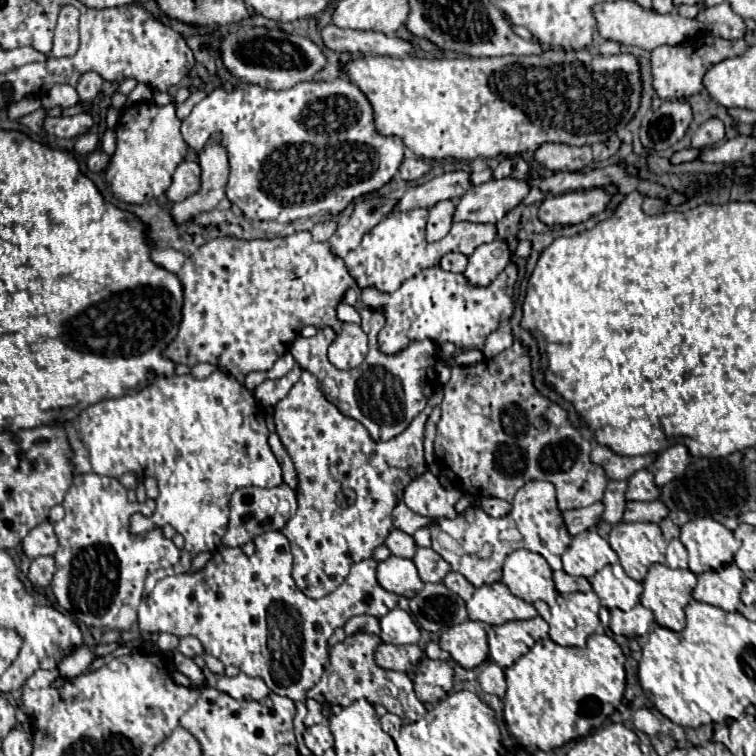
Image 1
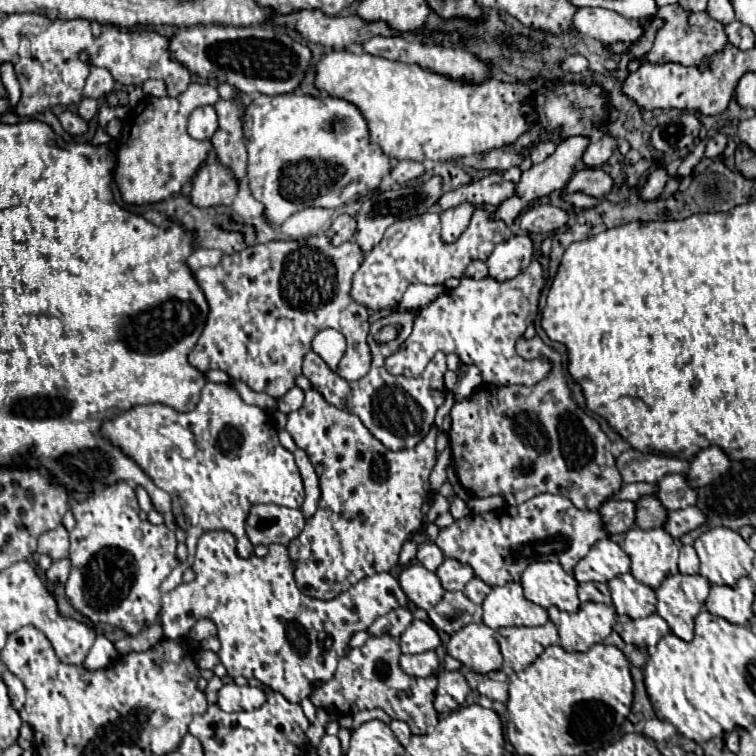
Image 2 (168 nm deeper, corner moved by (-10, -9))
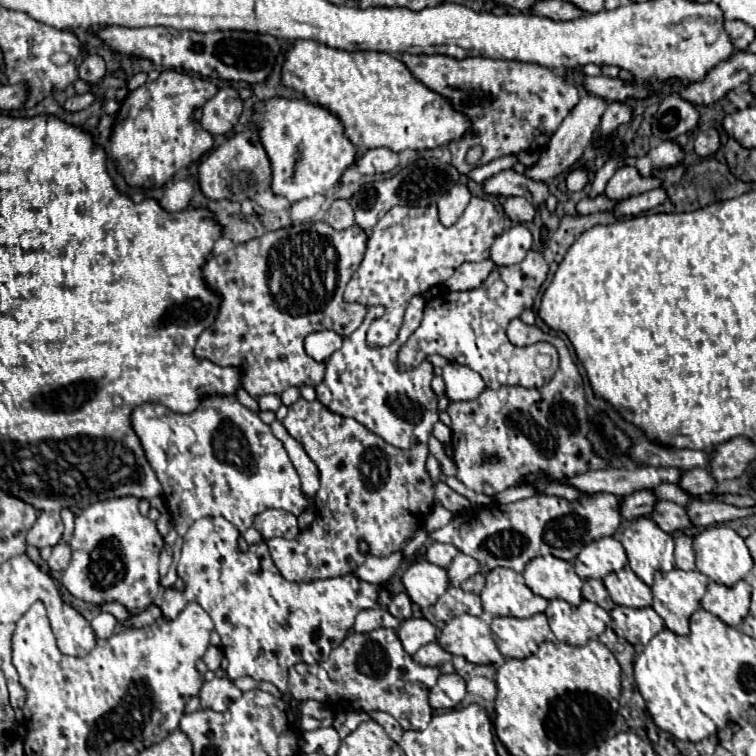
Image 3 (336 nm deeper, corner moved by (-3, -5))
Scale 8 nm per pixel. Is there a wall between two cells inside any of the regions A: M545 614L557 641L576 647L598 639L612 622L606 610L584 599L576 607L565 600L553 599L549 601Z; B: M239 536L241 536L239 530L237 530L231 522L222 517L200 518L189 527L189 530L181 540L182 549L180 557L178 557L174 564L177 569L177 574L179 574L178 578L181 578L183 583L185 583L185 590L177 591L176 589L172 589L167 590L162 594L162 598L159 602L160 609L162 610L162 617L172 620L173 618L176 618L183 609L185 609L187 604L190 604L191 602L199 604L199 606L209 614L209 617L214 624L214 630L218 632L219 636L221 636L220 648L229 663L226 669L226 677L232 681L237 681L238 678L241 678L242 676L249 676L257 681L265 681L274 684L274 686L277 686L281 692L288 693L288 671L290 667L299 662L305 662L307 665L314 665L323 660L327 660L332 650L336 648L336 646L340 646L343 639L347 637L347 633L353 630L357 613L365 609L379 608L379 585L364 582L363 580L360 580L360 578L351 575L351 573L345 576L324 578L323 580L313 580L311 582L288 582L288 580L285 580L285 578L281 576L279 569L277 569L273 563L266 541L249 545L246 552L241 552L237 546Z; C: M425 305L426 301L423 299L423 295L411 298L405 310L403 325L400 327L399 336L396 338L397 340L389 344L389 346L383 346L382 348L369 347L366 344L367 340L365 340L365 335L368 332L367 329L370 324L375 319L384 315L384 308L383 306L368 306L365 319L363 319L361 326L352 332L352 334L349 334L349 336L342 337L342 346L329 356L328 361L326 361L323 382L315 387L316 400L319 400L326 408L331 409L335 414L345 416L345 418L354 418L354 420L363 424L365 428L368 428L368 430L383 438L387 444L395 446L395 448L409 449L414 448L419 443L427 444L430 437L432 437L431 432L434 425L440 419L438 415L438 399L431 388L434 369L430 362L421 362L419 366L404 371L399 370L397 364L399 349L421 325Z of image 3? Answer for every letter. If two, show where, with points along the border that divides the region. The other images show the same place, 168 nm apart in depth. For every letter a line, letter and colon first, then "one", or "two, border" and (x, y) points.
A: one
B: one
C: one

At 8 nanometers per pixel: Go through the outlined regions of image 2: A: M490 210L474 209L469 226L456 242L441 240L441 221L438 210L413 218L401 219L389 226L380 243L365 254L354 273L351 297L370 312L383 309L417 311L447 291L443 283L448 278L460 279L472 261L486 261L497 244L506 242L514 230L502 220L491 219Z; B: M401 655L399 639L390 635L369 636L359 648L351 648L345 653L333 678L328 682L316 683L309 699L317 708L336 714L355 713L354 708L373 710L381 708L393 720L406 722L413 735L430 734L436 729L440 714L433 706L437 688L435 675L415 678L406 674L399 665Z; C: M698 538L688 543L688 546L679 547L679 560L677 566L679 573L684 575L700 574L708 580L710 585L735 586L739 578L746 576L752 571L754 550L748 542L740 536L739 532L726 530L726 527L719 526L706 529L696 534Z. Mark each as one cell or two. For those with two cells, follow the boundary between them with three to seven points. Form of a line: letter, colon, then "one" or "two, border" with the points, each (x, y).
A: two, border (442, 284), (412, 283), (403, 292), (396, 309)
B: one
C: two, border (691, 543), (699, 561), (699, 573)

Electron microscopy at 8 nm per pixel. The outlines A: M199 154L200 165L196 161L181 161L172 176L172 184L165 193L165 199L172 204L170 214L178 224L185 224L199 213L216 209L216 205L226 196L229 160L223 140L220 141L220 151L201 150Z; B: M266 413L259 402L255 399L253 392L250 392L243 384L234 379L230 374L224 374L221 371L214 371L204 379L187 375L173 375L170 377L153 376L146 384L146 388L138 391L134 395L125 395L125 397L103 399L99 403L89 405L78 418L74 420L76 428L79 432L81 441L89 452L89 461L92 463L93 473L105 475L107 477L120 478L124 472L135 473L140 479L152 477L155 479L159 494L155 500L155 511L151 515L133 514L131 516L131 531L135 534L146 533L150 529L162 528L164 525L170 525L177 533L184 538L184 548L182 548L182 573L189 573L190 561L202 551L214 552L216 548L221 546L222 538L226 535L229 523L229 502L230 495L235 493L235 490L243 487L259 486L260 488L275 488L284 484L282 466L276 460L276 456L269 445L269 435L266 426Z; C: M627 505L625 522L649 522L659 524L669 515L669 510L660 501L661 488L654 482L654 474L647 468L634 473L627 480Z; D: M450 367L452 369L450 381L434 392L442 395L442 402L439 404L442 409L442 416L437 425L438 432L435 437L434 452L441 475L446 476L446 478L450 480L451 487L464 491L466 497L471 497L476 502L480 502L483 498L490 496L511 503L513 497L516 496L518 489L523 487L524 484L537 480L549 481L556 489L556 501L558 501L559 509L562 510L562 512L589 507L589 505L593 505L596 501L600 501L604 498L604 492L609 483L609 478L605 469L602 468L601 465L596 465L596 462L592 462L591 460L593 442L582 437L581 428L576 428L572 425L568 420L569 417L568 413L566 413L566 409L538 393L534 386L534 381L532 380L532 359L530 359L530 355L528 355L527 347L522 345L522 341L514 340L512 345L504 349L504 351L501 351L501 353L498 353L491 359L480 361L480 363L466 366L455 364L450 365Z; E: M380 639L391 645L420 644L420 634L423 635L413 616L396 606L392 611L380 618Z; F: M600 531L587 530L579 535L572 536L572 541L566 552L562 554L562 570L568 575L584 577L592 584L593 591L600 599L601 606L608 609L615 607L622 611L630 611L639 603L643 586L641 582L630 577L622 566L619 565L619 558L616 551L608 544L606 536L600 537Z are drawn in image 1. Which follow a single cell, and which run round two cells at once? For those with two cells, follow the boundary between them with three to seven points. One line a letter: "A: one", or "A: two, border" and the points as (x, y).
A: two, border (200, 165), (200, 186), (197, 191), (182, 200), (176, 201), (172, 205)
B: one
C: two, border (658, 500), (630, 500), (627, 502)
D: one
E: one
F: two, border (618, 564), (606, 564), (589, 580)

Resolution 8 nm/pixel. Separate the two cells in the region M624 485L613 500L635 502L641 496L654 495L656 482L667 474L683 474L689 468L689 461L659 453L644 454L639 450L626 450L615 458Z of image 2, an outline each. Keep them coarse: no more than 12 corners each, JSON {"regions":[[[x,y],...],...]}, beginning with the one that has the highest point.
{"regions":[[[630,449],[615,458],[624,484],[685,475],[689,461]],[[646,482],[624,484],[613,500],[635,502],[654,495],[656,485]]]}

